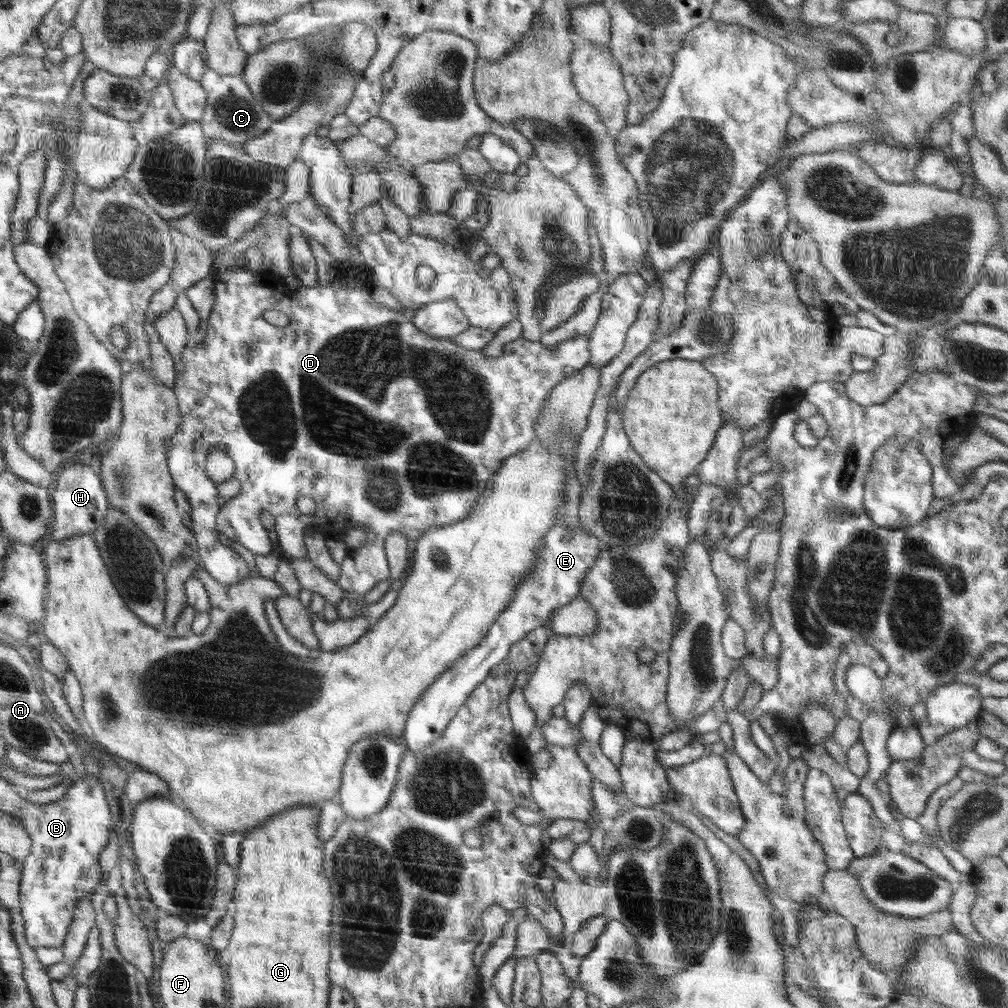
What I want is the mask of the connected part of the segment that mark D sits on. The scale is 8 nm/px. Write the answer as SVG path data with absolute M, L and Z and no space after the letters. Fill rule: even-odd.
M382 228L382 231L376 232L376 234L361 235L361 241L357 244L357 248L359 249L359 253L361 254L363 262L367 267L369 285L377 286L378 288L385 288L388 292L390 292L390 294L392 294L395 300L397 300L401 304L401 306L403 306L403 308L406 308L406 312L398 311L396 309L391 310L391 308L383 307L382 304L377 303L371 297L369 293L369 287L364 287L363 281L357 280L357 274L354 274L354 270L352 270L352 264L349 259L338 262L336 267L336 276L334 276L334 280L332 280L332 282L328 286L316 284L312 287L300 286L300 288L295 290L288 286L288 283L284 280L284 278L282 278L280 274L265 269L263 266L263 259L262 268L260 268L260 270L245 270L240 264L237 268L231 268L230 270L225 270L224 272L214 270L211 273L211 276L213 279L213 283L215 284L215 303L214 307L212 307L212 310L210 311L209 317L207 318L206 336L198 344L188 345L186 348L184 348L184 350L182 350L181 359L183 362L183 372L180 372L180 374L182 374L181 380L180 376L179 378L176 378L175 386L171 387L173 393L177 396L179 402L179 409L181 410L182 415L181 426L178 427L178 430L176 430L176 434L172 434L172 439L168 439L168 447L166 447L166 464L169 466L169 472L172 477L173 483L175 484L175 489L180 489L180 491L182 491L182 493L186 495L186 499L188 499L190 504L192 504L192 502L194 502L194 496L192 496L194 492L198 492L198 490L202 490L202 492L206 490L206 492L208 492L208 488L217 488L217 485L214 484L214 481L210 480L210 478L208 478L208 475L206 475L205 462L209 450L214 448L215 445L220 445L226 449L227 454L230 456L230 458L232 458L232 460L234 460L234 477L239 484L238 496L235 496L234 498L231 498L229 501L227 501L226 504L224 504L224 506L219 509L218 514L215 518L217 530L221 532L221 534L225 534L229 538L230 542L238 542L238 544L242 544L244 548L248 548L248 550L251 550L251 552L254 554L268 555L270 552L272 552L271 542L269 541L269 530L263 525L262 521L262 515L268 513L275 518L275 531L277 532L278 544L274 546L274 554L276 556L283 556L283 560L286 559L288 561L291 561L300 560L305 557L304 546L302 544L302 530L304 530L304 528L306 527L311 527L312 525L317 524L321 527L331 528L331 530L334 530L334 532L341 532L343 534L353 528L362 528L362 530L364 530L368 534L367 541L362 544L361 548L347 551L346 558L344 558L344 560L342 560L342 564L339 565L340 577L336 581L336 584L340 585L340 588L343 589L343 592L352 592L352 594L358 594L358 596L361 596L360 598L362 598L368 591L372 590L379 582L382 582L383 580L389 578L389 565L385 556L385 540L387 535L391 533L391 530L397 530L398 532L401 532L407 539L414 539L416 541L422 536L422 534L424 534L429 528L432 528L433 526L446 526L447 524L458 522L459 520L462 520L463 518L466 518L469 514L471 514L473 508L476 506L478 498L480 498L480 496L482 496L482 493L484 493L484 490L486 490L486 483L488 482L488 479L492 475L494 475L498 471L498 469L500 469L502 462L506 458L516 455L518 452L524 451L531 443L534 442L534 440L536 440L536 425L538 425L539 416L541 416L541 412L543 412L543 404L545 404L545 400L547 400L547 398L549 397L550 392L553 392L553 388L558 383L561 383L565 378L569 378L575 372L578 372L578 369L586 366L590 358L589 334L580 335L576 338L565 340L564 342L561 342L560 344L557 344L555 347L552 348L546 348L540 342L532 342L531 340L520 338L513 340L512 343L505 344L505 347L502 349L502 354L495 357L485 355L482 349L466 349L465 347L458 345L454 342L453 339L449 339L448 337L438 338L438 336L425 335L422 331L419 331L418 328L415 327L415 324L411 322L411 314L413 314L416 310L420 310L423 305L448 298L453 298L458 301L458 308L461 308L464 316L466 316L467 320L469 320L469 323L472 326L478 326L478 328L490 330L494 334L506 323L509 323L511 320L517 318L519 310L517 309L517 303L515 302L514 287L510 282L510 275L508 274L508 271L501 264L498 265L496 268L487 269L482 263L476 263L476 250L470 250L470 248L468 248L468 245L470 246L470 243L486 243L475 237L476 234L477 232L474 232L473 238L462 240L460 242L460 246L458 247L442 246L442 241L430 238L428 236L425 237L416 233L410 233L407 237L402 238L398 236L398 233L394 233L392 232L392 230L388 230L388 228ZM422 264L430 266L430 268L433 268L436 272L436 277L434 277L431 286L428 286L428 288L422 288L422 286L420 286L420 284L418 283L418 279L416 278L416 268L418 268L418 266ZM266 310L278 310L278 312L284 312L284 314L286 314L289 318L289 325L284 327L278 327L268 323L264 319L264 312L266 312ZM301 496L309 497L316 503L317 508L313 515L302 514L300 513L300 511L298 511L296 507L296 501Z

